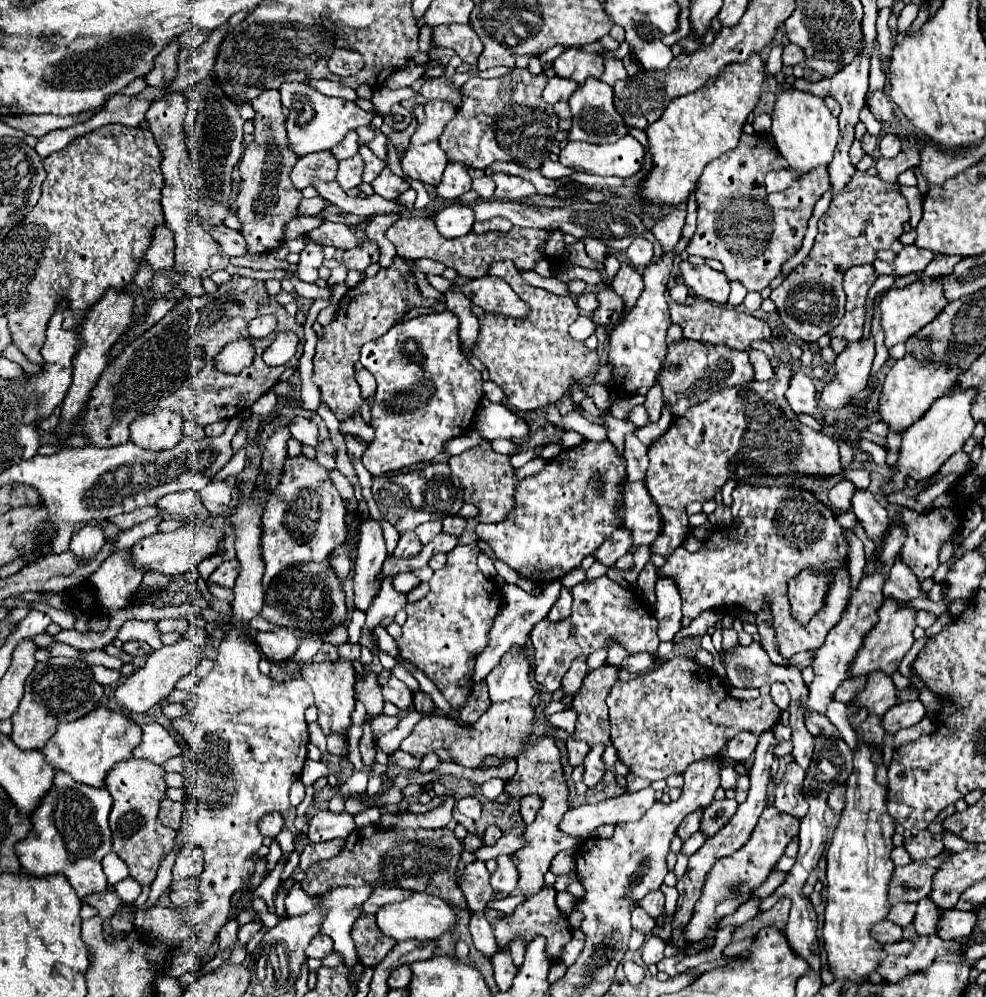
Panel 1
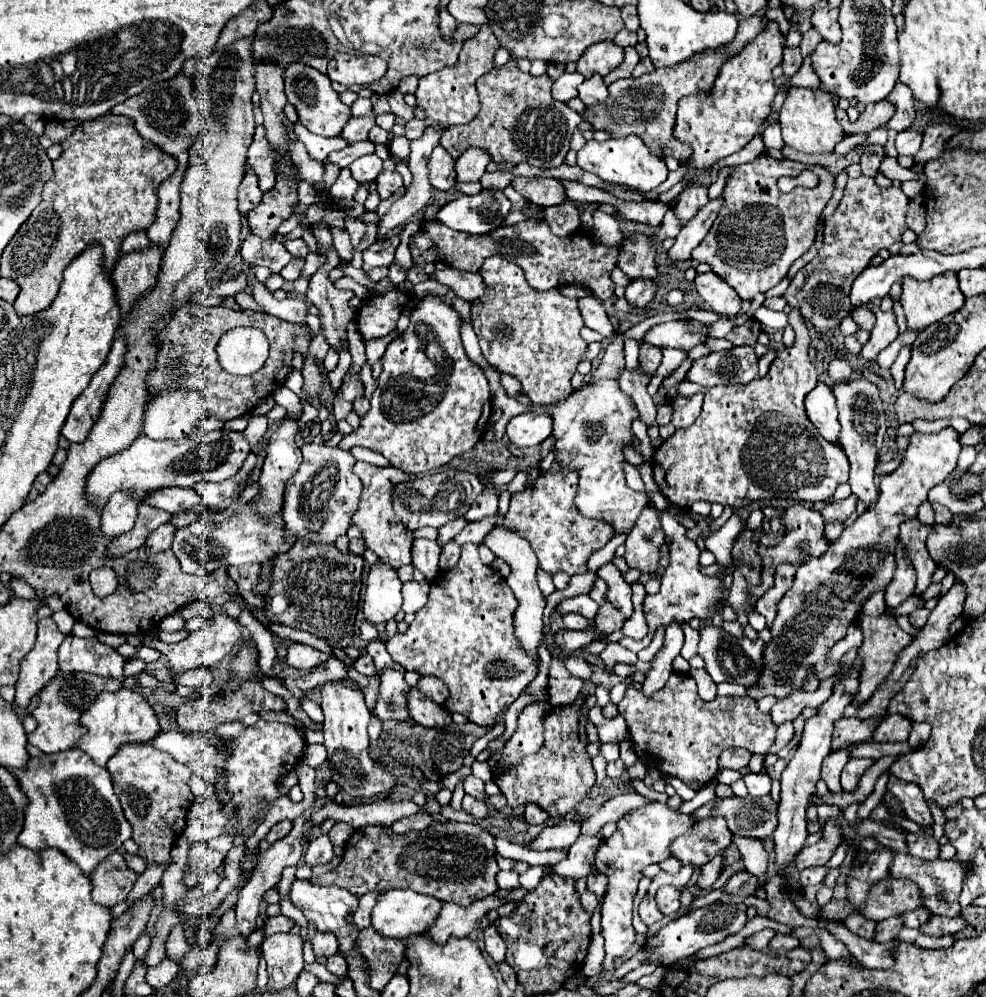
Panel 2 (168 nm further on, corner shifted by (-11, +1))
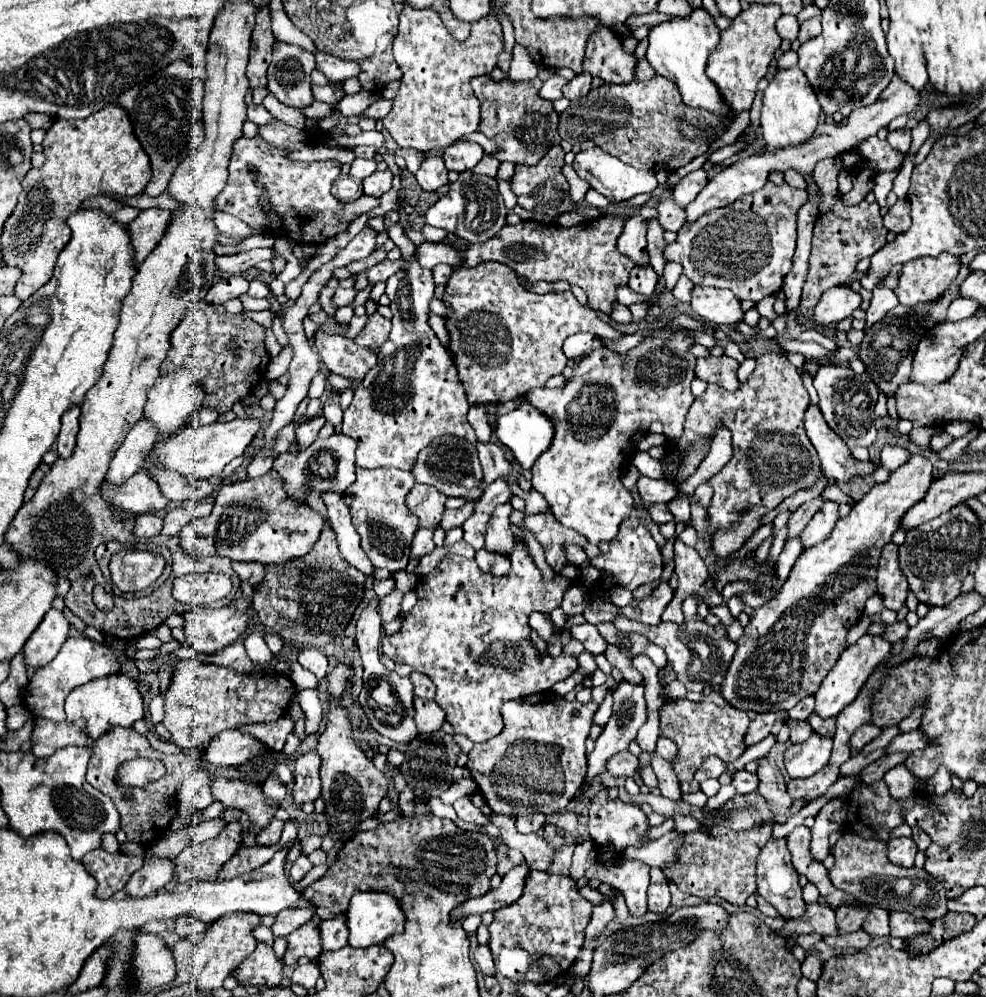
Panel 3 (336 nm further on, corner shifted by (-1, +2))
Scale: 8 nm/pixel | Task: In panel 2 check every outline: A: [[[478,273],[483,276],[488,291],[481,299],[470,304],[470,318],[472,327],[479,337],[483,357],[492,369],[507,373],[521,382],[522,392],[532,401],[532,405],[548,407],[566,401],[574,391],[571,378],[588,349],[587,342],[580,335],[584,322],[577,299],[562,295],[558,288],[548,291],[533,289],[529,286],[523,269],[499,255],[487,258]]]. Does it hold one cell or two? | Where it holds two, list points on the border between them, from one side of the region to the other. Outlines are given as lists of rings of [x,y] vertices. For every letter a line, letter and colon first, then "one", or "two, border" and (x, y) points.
A: one

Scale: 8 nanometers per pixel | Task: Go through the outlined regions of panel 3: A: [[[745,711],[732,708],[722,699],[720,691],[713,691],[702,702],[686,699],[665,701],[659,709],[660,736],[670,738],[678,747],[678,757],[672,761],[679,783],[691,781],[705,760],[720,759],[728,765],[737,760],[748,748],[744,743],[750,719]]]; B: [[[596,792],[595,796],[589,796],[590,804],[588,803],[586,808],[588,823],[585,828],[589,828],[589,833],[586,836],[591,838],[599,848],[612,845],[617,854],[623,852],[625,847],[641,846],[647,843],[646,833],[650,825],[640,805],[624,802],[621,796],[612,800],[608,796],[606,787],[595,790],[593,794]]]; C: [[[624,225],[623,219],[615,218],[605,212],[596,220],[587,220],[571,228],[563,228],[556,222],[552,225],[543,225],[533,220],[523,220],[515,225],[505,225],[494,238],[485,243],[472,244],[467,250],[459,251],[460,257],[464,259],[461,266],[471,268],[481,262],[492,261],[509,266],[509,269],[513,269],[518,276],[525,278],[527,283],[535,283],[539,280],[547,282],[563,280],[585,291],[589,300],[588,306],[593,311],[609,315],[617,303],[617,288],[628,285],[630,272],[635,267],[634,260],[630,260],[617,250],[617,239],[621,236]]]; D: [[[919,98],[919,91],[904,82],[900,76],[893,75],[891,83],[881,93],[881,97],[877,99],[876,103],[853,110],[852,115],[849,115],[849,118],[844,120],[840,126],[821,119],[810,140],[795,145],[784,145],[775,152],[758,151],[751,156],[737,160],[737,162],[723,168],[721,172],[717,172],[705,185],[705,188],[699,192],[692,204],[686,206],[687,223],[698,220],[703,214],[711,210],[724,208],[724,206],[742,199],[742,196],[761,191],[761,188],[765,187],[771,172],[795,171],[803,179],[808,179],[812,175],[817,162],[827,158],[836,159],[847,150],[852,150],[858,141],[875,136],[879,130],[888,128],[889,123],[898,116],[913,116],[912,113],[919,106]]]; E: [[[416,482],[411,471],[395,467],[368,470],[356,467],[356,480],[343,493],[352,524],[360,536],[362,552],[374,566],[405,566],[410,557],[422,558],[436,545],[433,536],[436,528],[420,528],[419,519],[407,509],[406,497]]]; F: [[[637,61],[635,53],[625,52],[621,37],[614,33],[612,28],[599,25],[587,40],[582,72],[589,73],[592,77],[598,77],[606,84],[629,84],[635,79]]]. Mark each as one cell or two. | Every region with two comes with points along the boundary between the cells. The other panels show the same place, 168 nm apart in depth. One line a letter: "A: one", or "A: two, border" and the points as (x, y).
A: one
B: one
C: one
D: one
E: two, border (420, 528), (413, 535), (410, 556)
F: one

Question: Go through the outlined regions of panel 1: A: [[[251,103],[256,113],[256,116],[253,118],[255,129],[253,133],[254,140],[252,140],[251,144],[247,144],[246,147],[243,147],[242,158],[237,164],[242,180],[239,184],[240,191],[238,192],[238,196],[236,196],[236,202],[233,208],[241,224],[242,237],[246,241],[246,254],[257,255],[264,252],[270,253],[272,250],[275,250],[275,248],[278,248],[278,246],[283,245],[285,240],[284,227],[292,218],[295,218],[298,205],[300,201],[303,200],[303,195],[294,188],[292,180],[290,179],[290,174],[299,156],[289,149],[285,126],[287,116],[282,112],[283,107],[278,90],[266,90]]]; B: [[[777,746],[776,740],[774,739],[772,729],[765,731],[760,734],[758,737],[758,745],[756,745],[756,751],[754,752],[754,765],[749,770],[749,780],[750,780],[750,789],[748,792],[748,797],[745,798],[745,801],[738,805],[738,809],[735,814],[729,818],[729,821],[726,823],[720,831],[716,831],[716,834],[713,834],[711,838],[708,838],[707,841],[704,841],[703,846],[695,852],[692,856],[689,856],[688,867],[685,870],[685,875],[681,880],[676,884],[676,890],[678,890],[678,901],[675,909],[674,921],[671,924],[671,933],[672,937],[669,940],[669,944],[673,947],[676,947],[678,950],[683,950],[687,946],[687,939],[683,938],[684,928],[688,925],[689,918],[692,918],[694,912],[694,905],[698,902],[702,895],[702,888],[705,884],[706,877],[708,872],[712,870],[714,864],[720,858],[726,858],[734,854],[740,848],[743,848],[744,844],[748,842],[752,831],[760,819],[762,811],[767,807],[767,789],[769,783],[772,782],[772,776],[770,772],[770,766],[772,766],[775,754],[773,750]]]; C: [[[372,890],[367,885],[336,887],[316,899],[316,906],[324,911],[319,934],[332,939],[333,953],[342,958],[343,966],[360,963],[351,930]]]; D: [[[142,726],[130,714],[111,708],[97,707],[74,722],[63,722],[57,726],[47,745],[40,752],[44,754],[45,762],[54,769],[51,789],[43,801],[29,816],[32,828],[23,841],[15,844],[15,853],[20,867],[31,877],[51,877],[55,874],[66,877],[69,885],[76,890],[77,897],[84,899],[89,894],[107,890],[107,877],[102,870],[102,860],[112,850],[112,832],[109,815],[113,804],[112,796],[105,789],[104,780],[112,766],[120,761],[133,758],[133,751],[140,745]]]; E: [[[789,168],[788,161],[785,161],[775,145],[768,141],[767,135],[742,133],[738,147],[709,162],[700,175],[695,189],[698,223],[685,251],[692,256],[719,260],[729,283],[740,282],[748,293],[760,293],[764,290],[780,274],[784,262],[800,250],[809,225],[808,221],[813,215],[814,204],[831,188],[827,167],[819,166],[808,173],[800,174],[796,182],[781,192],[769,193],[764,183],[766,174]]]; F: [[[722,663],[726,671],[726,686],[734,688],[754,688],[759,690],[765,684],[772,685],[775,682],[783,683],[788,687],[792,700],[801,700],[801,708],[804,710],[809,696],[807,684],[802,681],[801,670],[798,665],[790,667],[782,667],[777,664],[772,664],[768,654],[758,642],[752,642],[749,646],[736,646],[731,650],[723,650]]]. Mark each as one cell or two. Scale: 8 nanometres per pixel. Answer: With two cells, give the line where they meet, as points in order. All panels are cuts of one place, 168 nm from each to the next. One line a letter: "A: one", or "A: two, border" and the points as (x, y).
A: one
B: one
C: one
D: two, border (54, 769), (66, 772), (75, 781), (104, 789)
E: one
F: one

